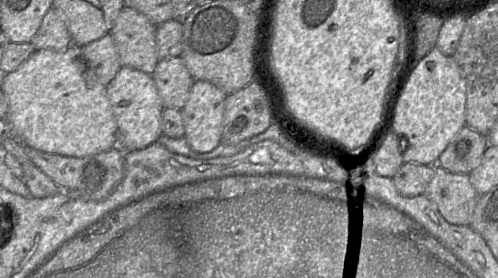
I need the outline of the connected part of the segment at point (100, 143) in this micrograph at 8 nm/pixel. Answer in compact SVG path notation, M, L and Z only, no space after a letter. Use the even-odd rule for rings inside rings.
M72 44L65 50L35 50L34 53L32 53L15 71L6 73L1 89L3 90L8 102L7 119L14 131L14 136L17 137L26 147L31 147L46 153L82 158L107 151L117 146L117 123L108 99L107 86L100 83L97 79L82 53L82 47L83 46Z

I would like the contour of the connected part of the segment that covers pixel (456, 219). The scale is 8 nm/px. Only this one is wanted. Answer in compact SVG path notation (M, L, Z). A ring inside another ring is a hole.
M435 166L434 176L425 193L438 207L440 214L450 224L470 225L478 194L472 186L468 174L451 173L440 166Z

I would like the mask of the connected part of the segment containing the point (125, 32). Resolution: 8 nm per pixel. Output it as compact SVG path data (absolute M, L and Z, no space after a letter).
M124 6L110 35L115 43L121 66L152 74L159 57L156 44L156 25L144 14Z

